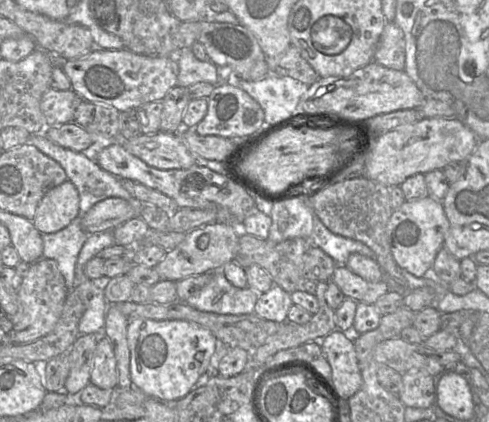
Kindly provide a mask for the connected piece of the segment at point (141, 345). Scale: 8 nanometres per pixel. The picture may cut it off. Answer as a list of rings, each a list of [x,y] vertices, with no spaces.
[[[130,320],[127,343],[133,387],[166,403],[184,398],[201,382],[217,350],[217,339],[210,330],[184,320]]]

